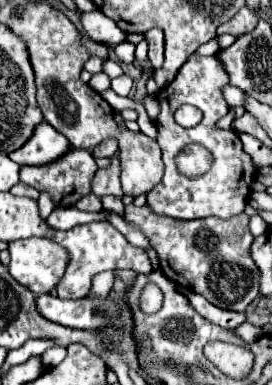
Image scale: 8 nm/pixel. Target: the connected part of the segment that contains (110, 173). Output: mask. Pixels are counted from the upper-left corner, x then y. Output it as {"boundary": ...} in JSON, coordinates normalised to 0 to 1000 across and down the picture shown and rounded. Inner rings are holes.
{"boundary":[[[426,400],[412,405],[412,431],[404,442],[360,442],[346,452],[346,468],[338,468],[338,499],[353,509],[434,509],[449,514],[449,486],[441,470],[441,423],[426,416]]]}

